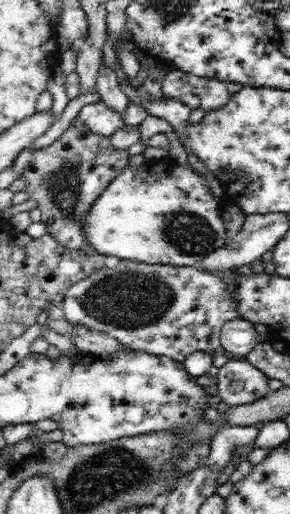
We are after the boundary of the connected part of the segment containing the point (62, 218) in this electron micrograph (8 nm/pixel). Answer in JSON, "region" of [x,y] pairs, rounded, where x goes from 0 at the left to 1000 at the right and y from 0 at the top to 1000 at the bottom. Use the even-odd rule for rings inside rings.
{"region":[[[272,222],[193,276],[169,280],[162,288],[107,296],[100,315],[72,335],[76,374],[141,409],[138,432],[155,434],[162,451],[203,473],[252,482],[245,471],[272,467],[272,486],[321,494],[324,488],[300,469],[286,471],[286,457],[276,453],[290,412],[410,339],[421,323],[448,315],[452,305],[441,288],[393,284],[376,265],[321,257]]]}

